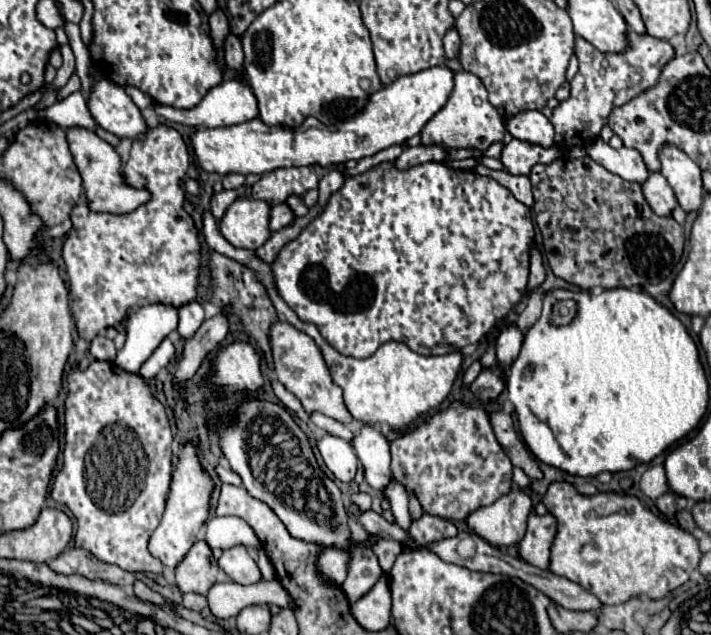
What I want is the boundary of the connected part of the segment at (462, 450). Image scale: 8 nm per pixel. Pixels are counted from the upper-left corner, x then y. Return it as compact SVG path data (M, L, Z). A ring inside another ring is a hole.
M453 402L447 410L429 416L417 428L405 432L391 444L391 472L397 482L401 482L407 492L415 492L423 512L441 516L447 520L465 520L467 514L481 506L493 504L499 496L511 490L511 460L497 444L493 430L489 428L489 414L483 408L469 408L461 402Z

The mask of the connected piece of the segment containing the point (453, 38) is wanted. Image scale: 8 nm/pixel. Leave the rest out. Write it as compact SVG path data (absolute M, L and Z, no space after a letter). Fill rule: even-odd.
M455 28L447 30L445 36L443 36L445 56L447 56L447 58L455 58L455 56L459 54L459 46L461 46L461 42L459 42L459 34L457 34L457 30L455 30Z

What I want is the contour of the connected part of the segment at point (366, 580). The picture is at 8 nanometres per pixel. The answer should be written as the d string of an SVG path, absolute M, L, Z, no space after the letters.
M353 548L353 560L349 562L349 574L347 580L341 584L345 588L345 594L349 596L349 602L359 600L369 588L377 582L377 576L381 576L381 566L377 562L377 556L363 556L365 548Z

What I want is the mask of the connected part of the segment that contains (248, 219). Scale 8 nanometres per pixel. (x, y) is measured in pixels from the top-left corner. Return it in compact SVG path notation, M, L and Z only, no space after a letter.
M239 198L225 212L219 230L235 248L257 250L271 236L269 210L271 206L265 200Z

